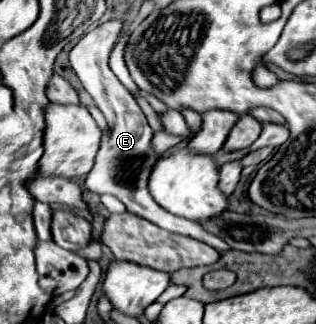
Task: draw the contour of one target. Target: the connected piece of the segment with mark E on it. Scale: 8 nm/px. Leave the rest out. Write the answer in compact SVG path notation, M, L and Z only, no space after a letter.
M109 20L97 28L93 28L91 32L87 32L69 52L69 66L75 72L77 80L81 82L81 86L85 88L85 92L91 96L91 100L95 102L95 106L103 112L107 128L103 132L101 138L101 146L95 158L95 164L91 168L91 172L87 174L85 180L85 188L89 192L95 194L111 194L117 196L125 206L127 212L167 230L173 234L181 234L181 236L189 236L193 240L201 240L203 244L215 248L219 254L229 252L231 248L217 236L213 236L211 232L205 232L201 224L193 224L185 218L173 216L169 212L165 212L151 196L147 190L147 180L151 176L153 164L159 158L157 152L151 148L151 138L153 138L153 130L147 124L145 114L141 112L141 108L137 106L137 102L133 100L131 92L115 78L115 74L111 72L107 60L109 54L117 42L117 38L121 36L123 30L123 20Z

